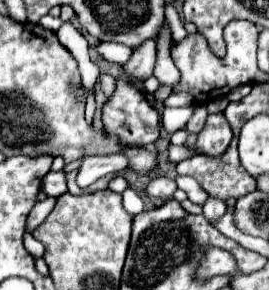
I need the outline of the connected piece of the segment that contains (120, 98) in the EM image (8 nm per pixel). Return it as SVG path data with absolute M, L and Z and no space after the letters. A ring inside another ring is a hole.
M118 79L116 81L116 93L104 105L102 123L104 123L104 127L106 127L108 133L118 135L124 145L132 145L132 147L152 145L158 139L158 135L160 135L160 117L158 117L158 111L126 79Z

